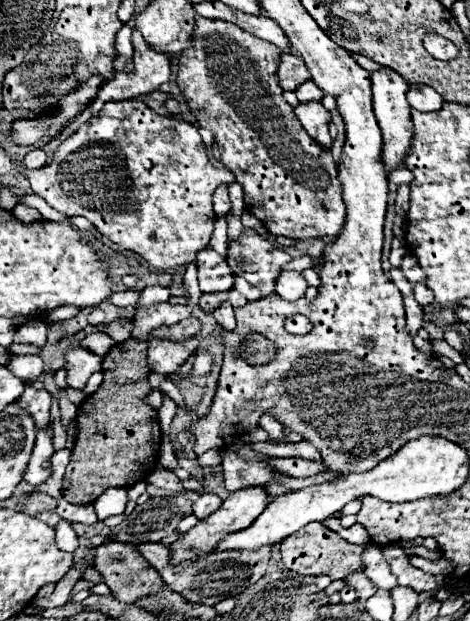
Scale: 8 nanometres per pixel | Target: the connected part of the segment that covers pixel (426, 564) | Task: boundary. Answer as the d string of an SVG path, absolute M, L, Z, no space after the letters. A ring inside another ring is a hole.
M410 556L410 562L430 574L442 574L442 576L450 576L454 572L454 564L446 558L438 558L438 560L426 560L426 558L418 558L418 556Z

